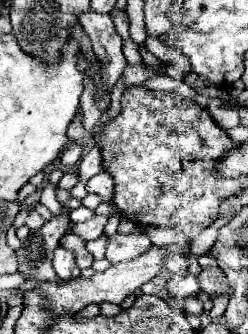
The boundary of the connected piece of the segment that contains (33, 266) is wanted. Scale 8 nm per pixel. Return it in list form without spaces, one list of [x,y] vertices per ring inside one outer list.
[[[68,214],[52,216],[38,232],[30,232],[26,240],[22,240],[22,248],[16,250],[18,272],[22,272],[24,280],[58,280],[52,268],[54,250],[60,246],[60,238],[68,232],[70,218]]]

